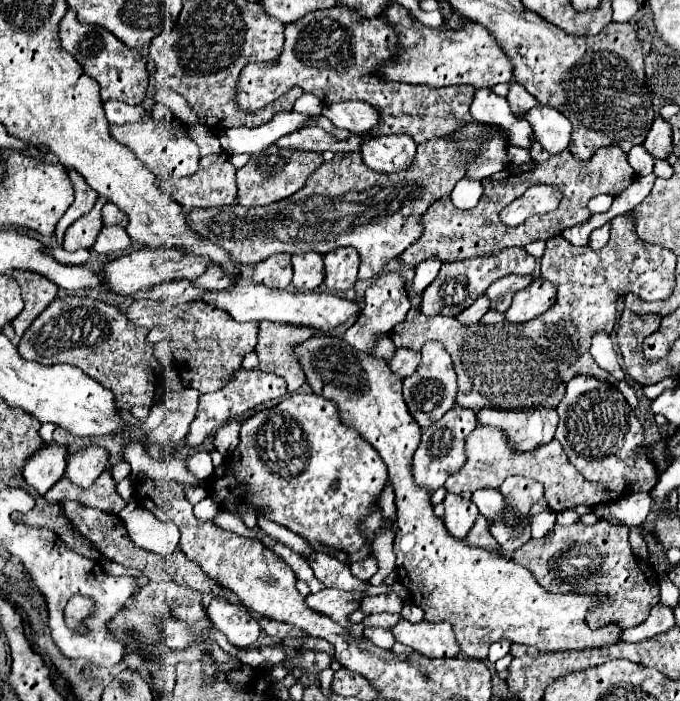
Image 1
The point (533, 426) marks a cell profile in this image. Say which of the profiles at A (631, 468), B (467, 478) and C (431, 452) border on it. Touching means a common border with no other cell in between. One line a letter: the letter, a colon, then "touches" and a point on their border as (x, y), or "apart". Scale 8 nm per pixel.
A: touches (557, 423)
B: touches (510, 443)
C: touches (477, 418)

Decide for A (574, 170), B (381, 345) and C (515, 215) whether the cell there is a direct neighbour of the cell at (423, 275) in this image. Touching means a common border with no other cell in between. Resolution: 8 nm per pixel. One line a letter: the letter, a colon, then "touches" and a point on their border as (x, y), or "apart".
A: touches (430, 256)
B: apart
C: apart

